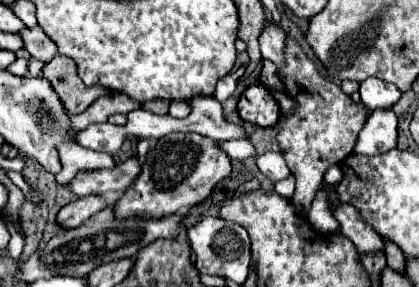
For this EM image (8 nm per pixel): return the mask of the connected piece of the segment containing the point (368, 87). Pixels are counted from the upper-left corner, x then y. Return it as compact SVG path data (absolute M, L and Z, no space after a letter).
M368 78L360 84L360 96L362 96L362 102L370 110L376 110L376 108L386 108L386 106L396 104L402 92L396 90L394 84L388 84L378 78Z

